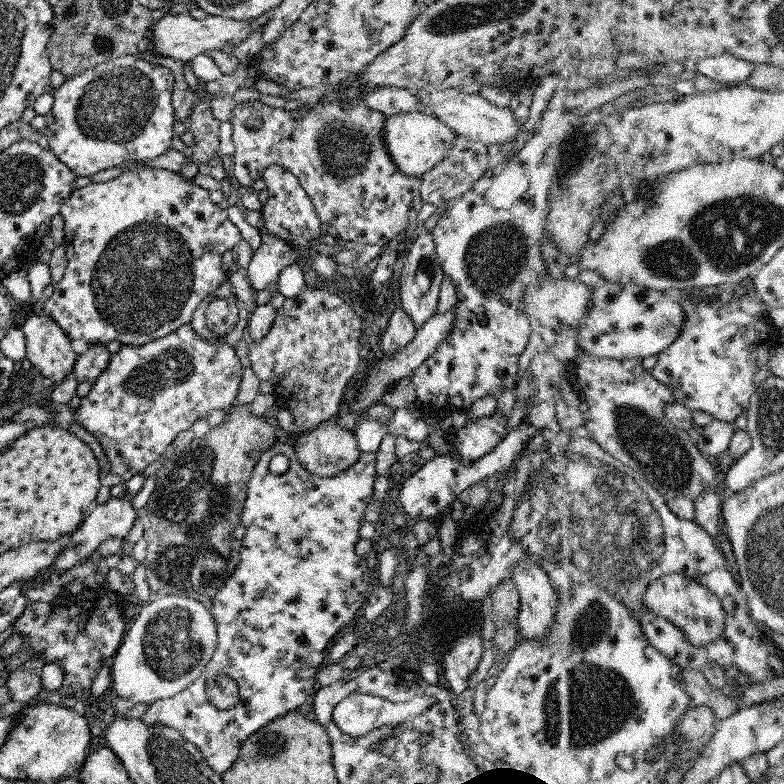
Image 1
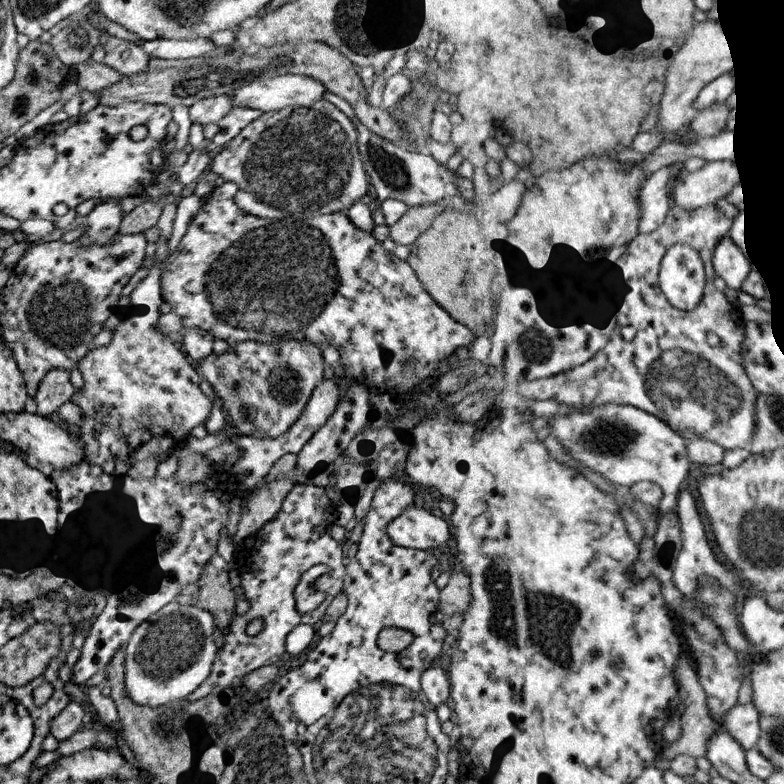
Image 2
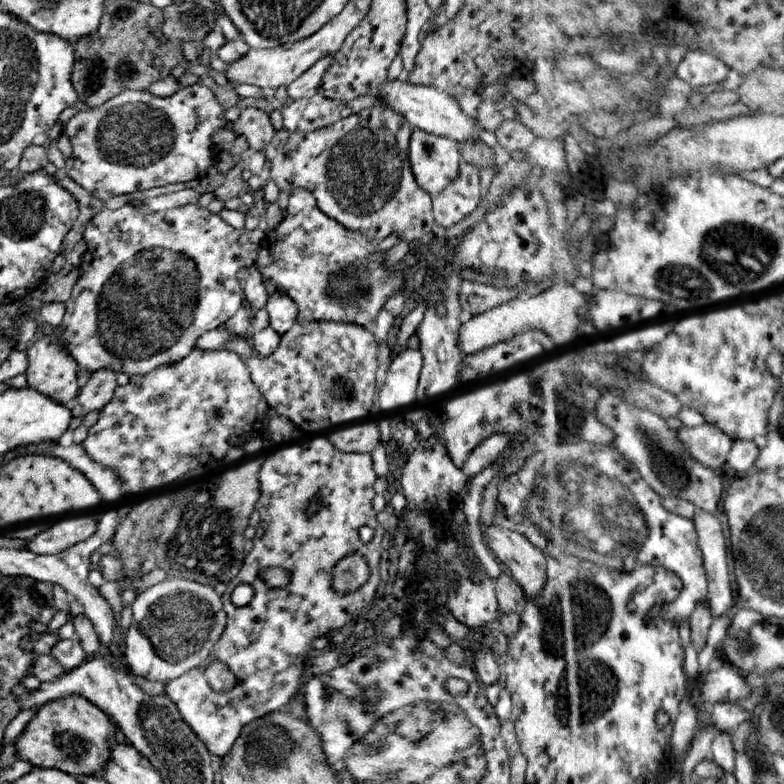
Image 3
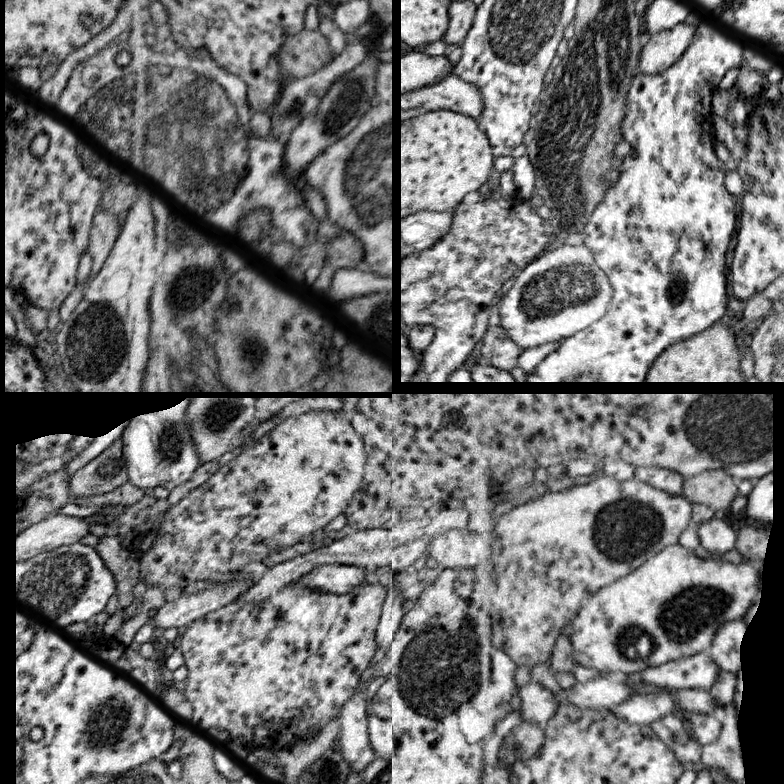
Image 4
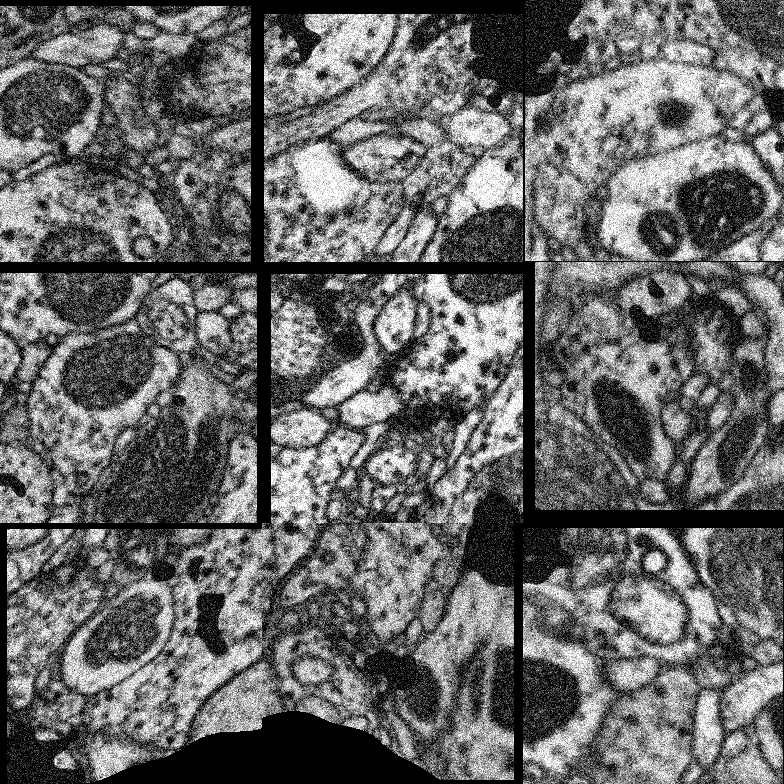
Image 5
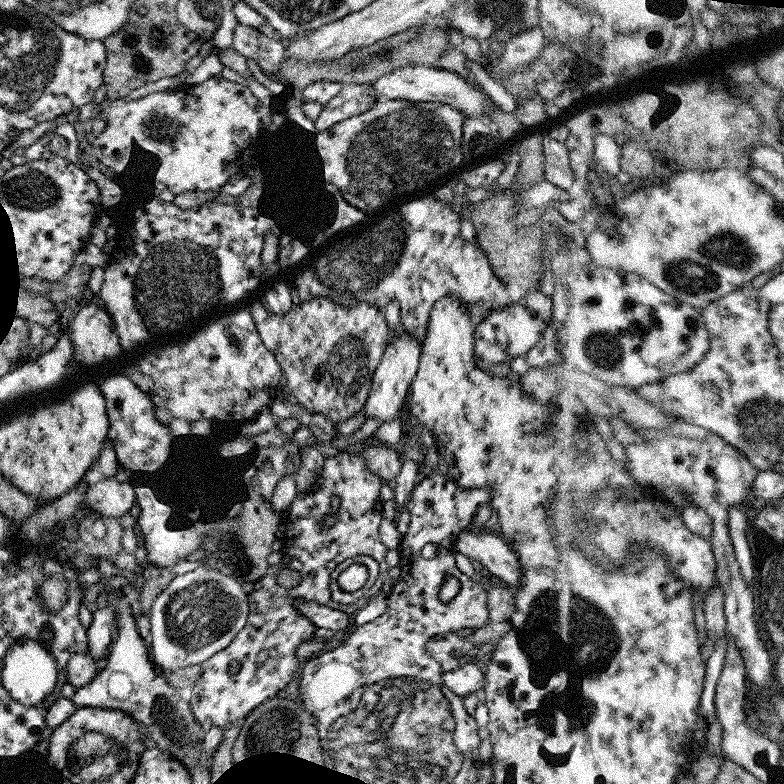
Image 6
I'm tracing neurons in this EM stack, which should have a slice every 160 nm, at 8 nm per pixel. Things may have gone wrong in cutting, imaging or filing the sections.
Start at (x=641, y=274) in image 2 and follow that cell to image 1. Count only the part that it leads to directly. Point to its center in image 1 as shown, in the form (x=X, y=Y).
(x=724, y=355)

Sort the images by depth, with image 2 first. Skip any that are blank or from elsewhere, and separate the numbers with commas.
2, 6, 3, 1, 5, 4

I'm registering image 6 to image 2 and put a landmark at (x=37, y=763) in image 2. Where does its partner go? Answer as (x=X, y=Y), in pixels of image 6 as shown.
(x=67, y=711)

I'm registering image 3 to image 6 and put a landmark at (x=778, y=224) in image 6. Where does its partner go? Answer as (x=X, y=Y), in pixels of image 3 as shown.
(x=765, y=224)

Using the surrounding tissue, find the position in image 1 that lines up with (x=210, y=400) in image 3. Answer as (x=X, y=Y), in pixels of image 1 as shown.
(x=202, y=379)

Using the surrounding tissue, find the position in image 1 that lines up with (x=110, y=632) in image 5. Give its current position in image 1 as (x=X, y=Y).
(x=150, y=648)

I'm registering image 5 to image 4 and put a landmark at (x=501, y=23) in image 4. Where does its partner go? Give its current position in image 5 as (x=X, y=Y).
(x=69, y=368)

